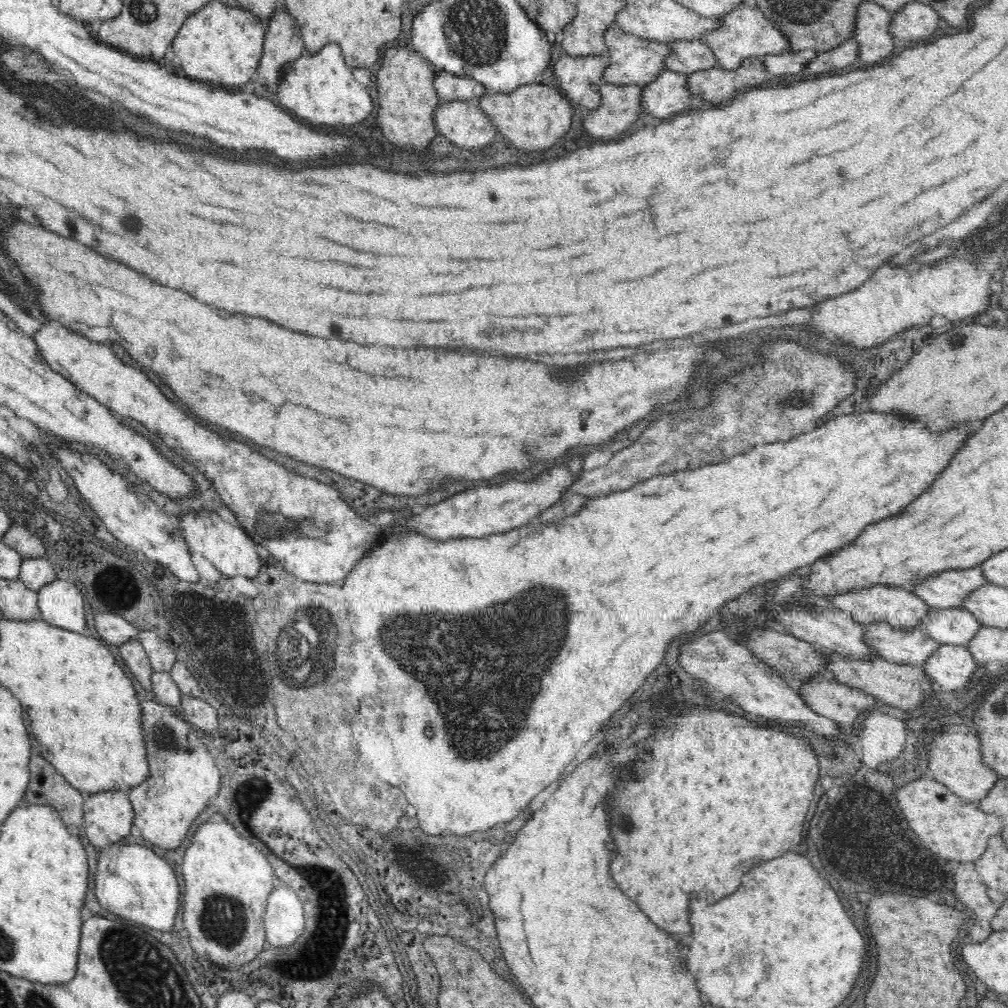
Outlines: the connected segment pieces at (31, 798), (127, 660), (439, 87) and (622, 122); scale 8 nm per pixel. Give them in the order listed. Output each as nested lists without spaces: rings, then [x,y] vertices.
[[[40,754],[30,756],[28,768],[30,782],[22,803],[49,804],[57,809],[69,830],[77,832],[82,829],[84,794],[76,790],[54,765]]]
[[[137,637],[120,646],[120,658],[124,660],[124,664],[128,666],[128,670],[132,672],[140,685],[146,691],[151,691],[151,675],[154,670]]]
[[[437,71],[434,86],[442,102],[479,100],[488,90],[476,80],[459,77],[446,71]]]
[[[604,83],[600,87],[601,105],[587,112],[583,128],[596,138],[618,138],[643,116],[643,87]]]

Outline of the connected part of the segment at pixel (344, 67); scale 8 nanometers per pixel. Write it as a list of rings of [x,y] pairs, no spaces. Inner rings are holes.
[[[327,44],[315,55],[303,54],[285,68],[278,85],[279,101],[284,108],[311,126],[335,132],[352,132],[353,126],[364,122],[374,112],[374,100],[368,88],[352,75],[342,49],[337,44]]]

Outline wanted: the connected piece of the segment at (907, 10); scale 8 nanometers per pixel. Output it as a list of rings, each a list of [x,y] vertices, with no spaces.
[[[919,1],[907,4],[900,12],[894,13],[889,32],[892,36],[906,41],[908,44],[922,43],[934,34],[938,28],[938,22],[941,16],[937,10],[934,10],[927,4],[920,3]]]

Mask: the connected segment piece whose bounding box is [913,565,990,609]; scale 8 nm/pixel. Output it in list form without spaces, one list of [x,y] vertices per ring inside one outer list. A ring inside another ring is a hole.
[[[981,565],[964,570],[951,570],[928,577],[913,588],[924,602],[932,609],[965,608],[963,600],[972,591],[990,583],[984,576]]]

